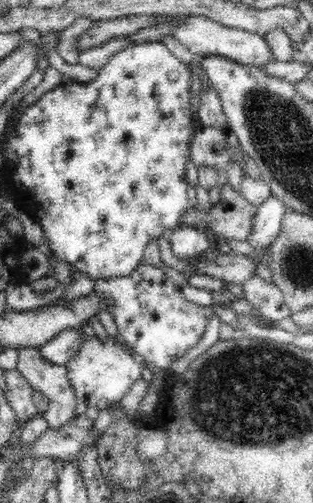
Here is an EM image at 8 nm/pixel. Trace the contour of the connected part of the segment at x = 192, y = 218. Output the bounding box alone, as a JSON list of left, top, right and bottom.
[180,182,257,241]

